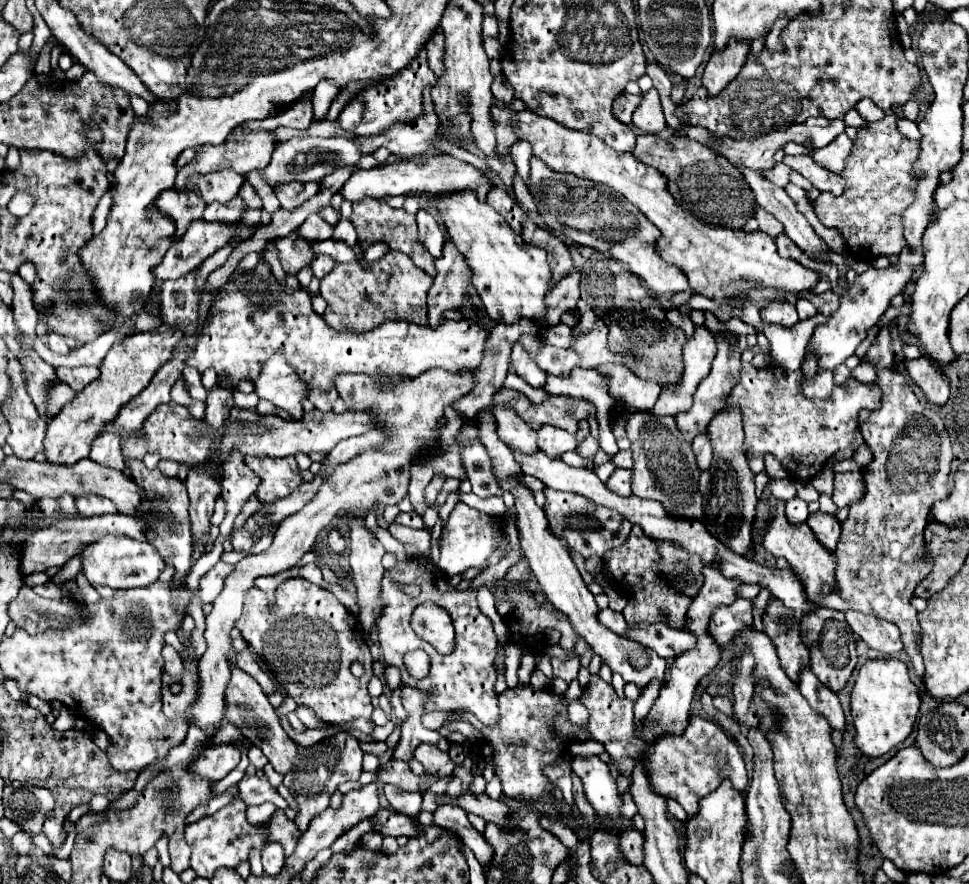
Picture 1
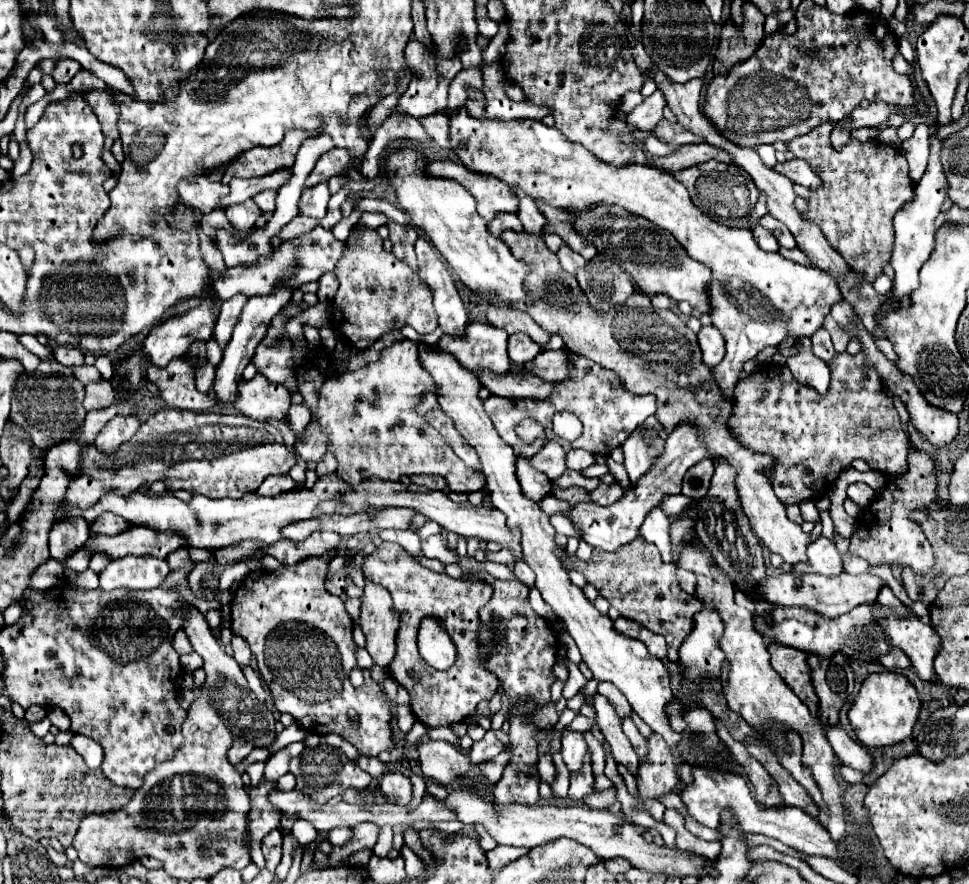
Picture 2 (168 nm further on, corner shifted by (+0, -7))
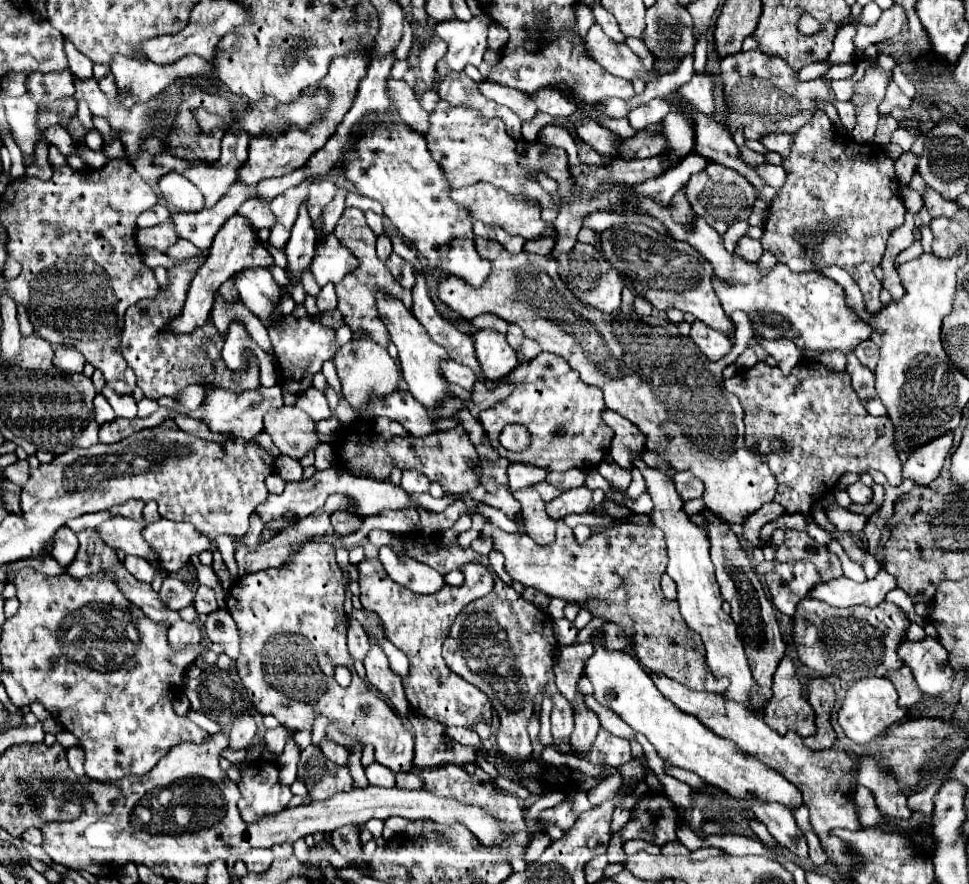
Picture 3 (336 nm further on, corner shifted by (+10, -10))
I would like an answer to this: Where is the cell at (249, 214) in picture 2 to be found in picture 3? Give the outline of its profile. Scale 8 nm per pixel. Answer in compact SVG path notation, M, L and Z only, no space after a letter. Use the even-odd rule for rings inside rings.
M248 199L240 205L238 209L238 215L250 219L254 223L256 229L262 229L262 227L274 227L276 219L274 219L274 213L270 211L270 205L266 201L260 201L260 199Z

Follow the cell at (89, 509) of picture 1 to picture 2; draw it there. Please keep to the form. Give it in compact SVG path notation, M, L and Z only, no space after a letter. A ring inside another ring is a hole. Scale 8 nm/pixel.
M104 512L100 514L92 524L90 524L92 532L96 534L118 534L118 532L124 532L128 528L128 524L124 522L124 518L120 516L114 516L112 512Z

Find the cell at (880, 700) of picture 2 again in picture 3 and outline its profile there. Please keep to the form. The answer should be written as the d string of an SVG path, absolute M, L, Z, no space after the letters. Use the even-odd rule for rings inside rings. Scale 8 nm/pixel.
M870 677L862 679L848 687L846 697L842 701L842 707L838 711L838 723L844 729L846 737L854 743L872 743L876 737L886 733L886 727L892 723L902 723L908 717L908 711L898 707L898 693L890 679L886 677Z

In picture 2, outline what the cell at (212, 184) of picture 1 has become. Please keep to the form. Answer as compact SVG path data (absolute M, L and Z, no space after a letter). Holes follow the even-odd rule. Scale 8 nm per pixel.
M208 178L196 180L192 184L180 184L180 200L196 208L200 214L208 214L220 208L220 200L224 196L228 196L228 186Z

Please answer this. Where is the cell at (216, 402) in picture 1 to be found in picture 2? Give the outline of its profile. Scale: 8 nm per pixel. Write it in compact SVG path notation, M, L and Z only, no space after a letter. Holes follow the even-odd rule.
M280 288L268 296L254 296L246 302L238 324L232 332L232 338L228 342L228 346L224 348L224 356L222 362L216 368L216 378L214 378L214 396L218 404L234 404L238 400L238 382L242 380L242 372L248 366L248 360L252 358L252 352L256 350L256 344L260 344L260 340L264 338L264 332L272 320L272 316L276 316L276 312L280 312L280 308L284 304L290 302L292 290L290 288Z

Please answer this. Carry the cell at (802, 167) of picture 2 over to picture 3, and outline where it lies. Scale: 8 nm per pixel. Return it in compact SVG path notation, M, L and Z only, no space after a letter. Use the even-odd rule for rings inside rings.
M764 163L764 165L758 165L756 167L758 175L762 177L762 181L774 189L780 189L786 181L786 171L782 165L770 165L770 163Z

